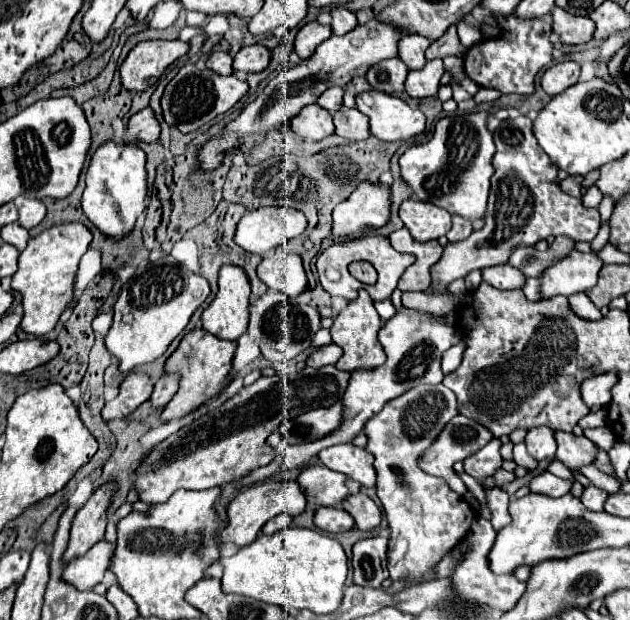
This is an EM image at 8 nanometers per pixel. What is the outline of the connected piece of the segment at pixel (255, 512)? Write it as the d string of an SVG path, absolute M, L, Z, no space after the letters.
M266 481L262 485L254 485L254 487L248 487L246 491L238 493L230 505L226 507L226 515L228 515L228 521L226 525L218 531L218 537L220 537L220 543L234 543L236 547L246 547L250 545L262 525L266 521L270 521L272 517L280 515L280 513L288 513L290 517L296 517L304 511L306 507L306 497L302 497L302 489L298 487L298 483L294 481L288 481L288 483L276 483L276 481Z

